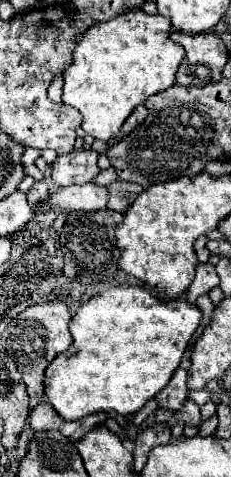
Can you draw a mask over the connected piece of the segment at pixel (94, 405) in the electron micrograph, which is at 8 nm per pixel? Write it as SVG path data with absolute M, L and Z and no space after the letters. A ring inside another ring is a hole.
M119 285L83 303L69 323L73 343L65 353L59 353L45 369L45 399L65 419L77 421L99 411L117 411L121 415L137 413L149 399L153 399L171 379L179 367L181 357L201 323L197 305L185 299L161 301L143 287Z

